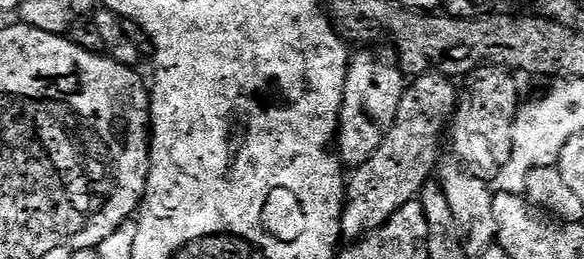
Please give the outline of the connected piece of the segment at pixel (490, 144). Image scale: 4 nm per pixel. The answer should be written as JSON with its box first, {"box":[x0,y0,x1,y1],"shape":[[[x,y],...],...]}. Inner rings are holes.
{"box":[447,66,523,182],"shape":[[[478,66],[464,77],[462,84],[465,85],[460,85],[457,93],[457,107],[453,110],[447,136],[453,139],[456,163],[486,182],[492,181],[513,153],[513,123],[523,100],[516,79],[516,75],[496,66]]]}

